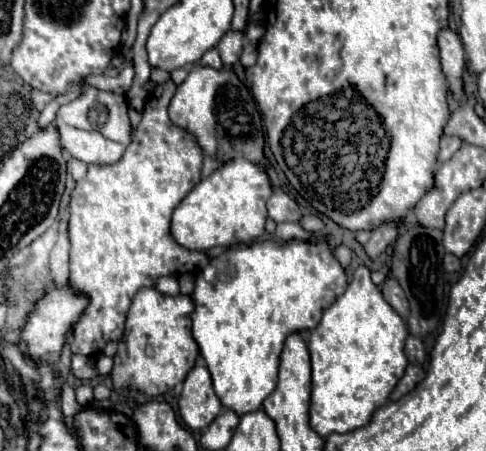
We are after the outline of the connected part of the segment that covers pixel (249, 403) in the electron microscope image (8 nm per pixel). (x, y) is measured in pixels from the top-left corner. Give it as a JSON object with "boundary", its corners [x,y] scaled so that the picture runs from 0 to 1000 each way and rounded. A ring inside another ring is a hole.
{"boundary":[[[541,532],[438,572],[430,590],[405,608],[397,647],[401,687],[393,696],[393,714],[397,749],[405,754],[409,776],[426,803],[438,860],[459,900],[484,909],[492,922],[533,909],[537,891],[566,865],[586,749],[603,736],[652,727],[665,701],[665,678],[673,687],[693,665],[693,652],[710,647],[710,639],[710,594],[698,585],[669,532],[591,532],[582,541],[566,532]]]}

